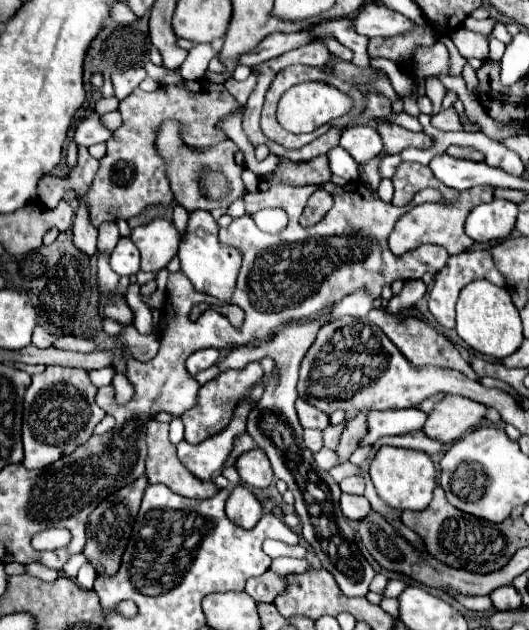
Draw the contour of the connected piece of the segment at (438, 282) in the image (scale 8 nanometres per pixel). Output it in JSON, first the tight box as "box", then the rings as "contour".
{"box":[429,250,507,328],"contour":[[[465,250],[463,254],[455,254],[447,260],[447,266],[435,276],[433,286],[429,290],[429,312],[437,318],[437,322],[441,326],[445,326],[445,328],[455,326],[455,304],[459,298],[459,290],[479,278],[485,278],[485,280],[503,288],[507,287],[506,278],[501,276],[499,270],[495,268],[495,262],[493,262],[489,250]]]}

